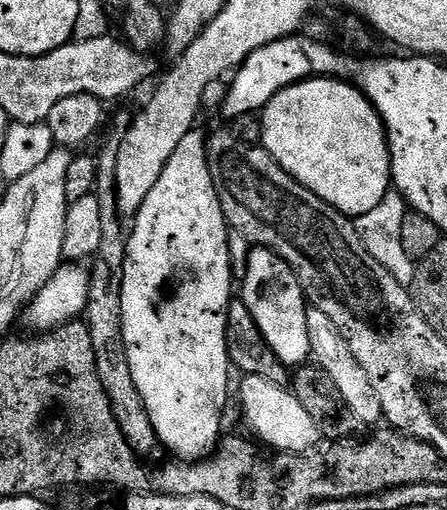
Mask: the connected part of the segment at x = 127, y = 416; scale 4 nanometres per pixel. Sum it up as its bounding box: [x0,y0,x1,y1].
[82,117,161,460]

